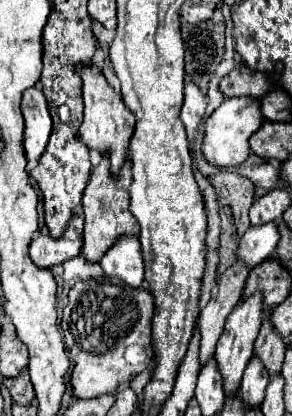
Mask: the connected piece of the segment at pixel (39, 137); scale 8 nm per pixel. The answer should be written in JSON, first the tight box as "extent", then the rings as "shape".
{"extent":[22,86,52,166],"shape":[[[40,86],[28,88],[24,92],[22,116],[26,122],[24,150],[26,150],[28,162],[34,166],[38,162],[38,158],[42,156],[42,152],[48,144],[48,138],[50,138],[50,130],[52,130],[50,110],[48,110],[48,104],[46,104],[46,98],[44,98]]]}

